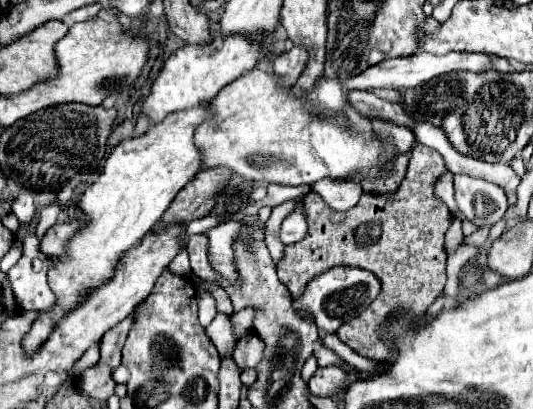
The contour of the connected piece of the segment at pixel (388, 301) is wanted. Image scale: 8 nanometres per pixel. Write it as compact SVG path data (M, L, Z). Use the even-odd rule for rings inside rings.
M416 145L406 177L392 193L362 193L358 205L346 213L330 209L314 191L310 191L304 199L308 233L302 241L284 247L284 259L280 261L278 277L288 287L292 297L298 297L312 277L336 265L354 265L374 273L382 283L380 295L362 315L352 319L348 335L338 335L342 343L362 357L384 365L386 361L392 361L392 349L378 337L384 327L382 323L386 323L396 309L402 309L414 317L422 317L444 289L444 233L452 223L452 215L448 207L434 197L434 183L444 171L446 165L434 149Z

